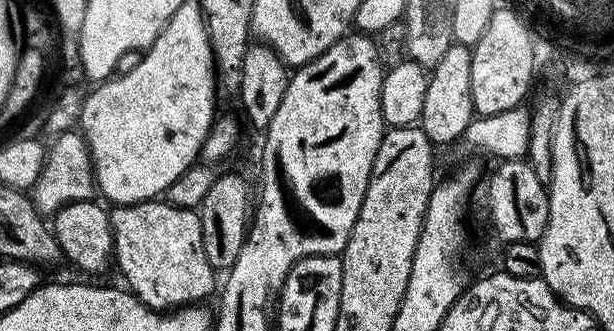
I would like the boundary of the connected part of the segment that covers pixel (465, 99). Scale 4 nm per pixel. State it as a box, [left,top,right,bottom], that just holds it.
[418,44,474,146]

